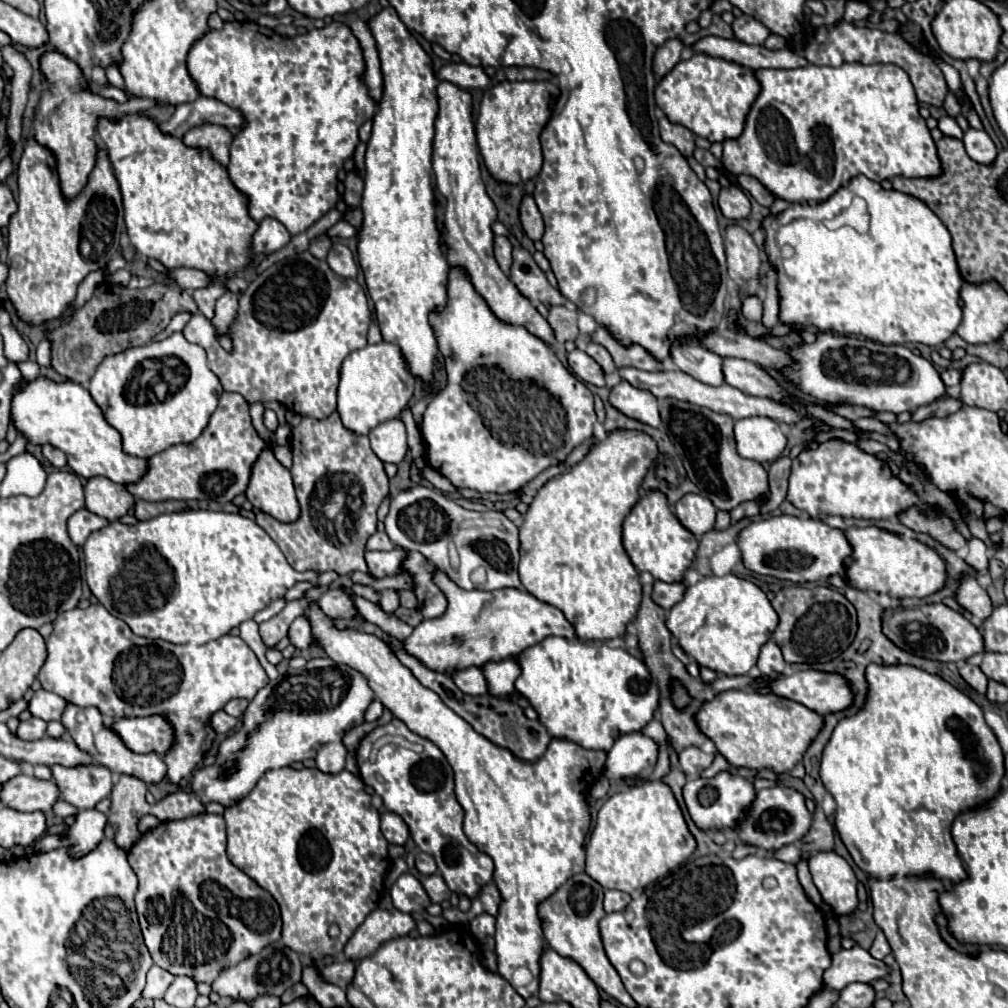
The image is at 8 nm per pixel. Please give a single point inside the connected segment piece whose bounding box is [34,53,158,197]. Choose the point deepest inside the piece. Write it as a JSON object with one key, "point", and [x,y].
{"point":[65,120]}

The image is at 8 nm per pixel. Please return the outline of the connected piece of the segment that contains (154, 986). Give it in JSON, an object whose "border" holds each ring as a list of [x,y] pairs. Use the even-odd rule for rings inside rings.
{"border":[[[154,965],[154,967],[148,971],[148,983],[146,983],[146,989],[144,989],[142,997],[148,997],[148,999],[164,997],[166,989],[170,987],[172,981],[174,981],[174,975],[172,975],[172,973],[166,973],[166,969]]]}

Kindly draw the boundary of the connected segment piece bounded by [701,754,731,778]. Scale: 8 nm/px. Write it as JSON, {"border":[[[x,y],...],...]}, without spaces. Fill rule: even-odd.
{"border":[[[717,754],[712,765],[702,772],[702,777],[711,778],[720,773],[720,771],[731,770],[726,759],[720,754]]]}

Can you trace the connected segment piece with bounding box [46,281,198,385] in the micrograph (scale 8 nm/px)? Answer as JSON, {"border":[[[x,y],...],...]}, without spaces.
{"border":[[[104,281],[96,287],[92,299],[86,301],[68,323],[46,331],[46,339],[52,343],[52,367],[70,381],[86,385],[102,359],[122,353],[122,349],[150,343],[152,337],[164,331],[170,319],[178,313],[198,313],[192,295],[184,289],[164,283],[152,283],[144,289],[128,289]]]}

